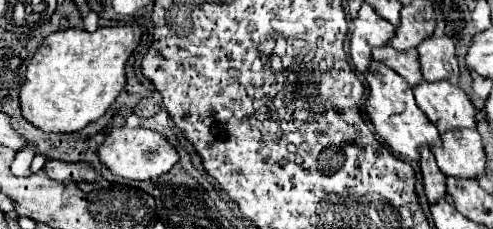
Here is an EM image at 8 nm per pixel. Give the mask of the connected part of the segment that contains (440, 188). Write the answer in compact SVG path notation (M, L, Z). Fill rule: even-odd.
M422 150L420 172L424 178L424 192L432 204L442 198L450 198L450 194L446 192L446 176L438 170L432 150Z

